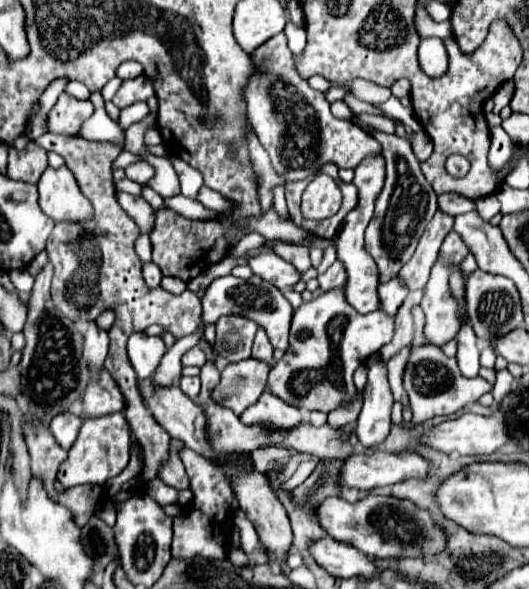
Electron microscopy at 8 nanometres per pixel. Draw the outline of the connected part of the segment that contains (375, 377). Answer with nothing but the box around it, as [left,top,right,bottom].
[356,364,392,450]

